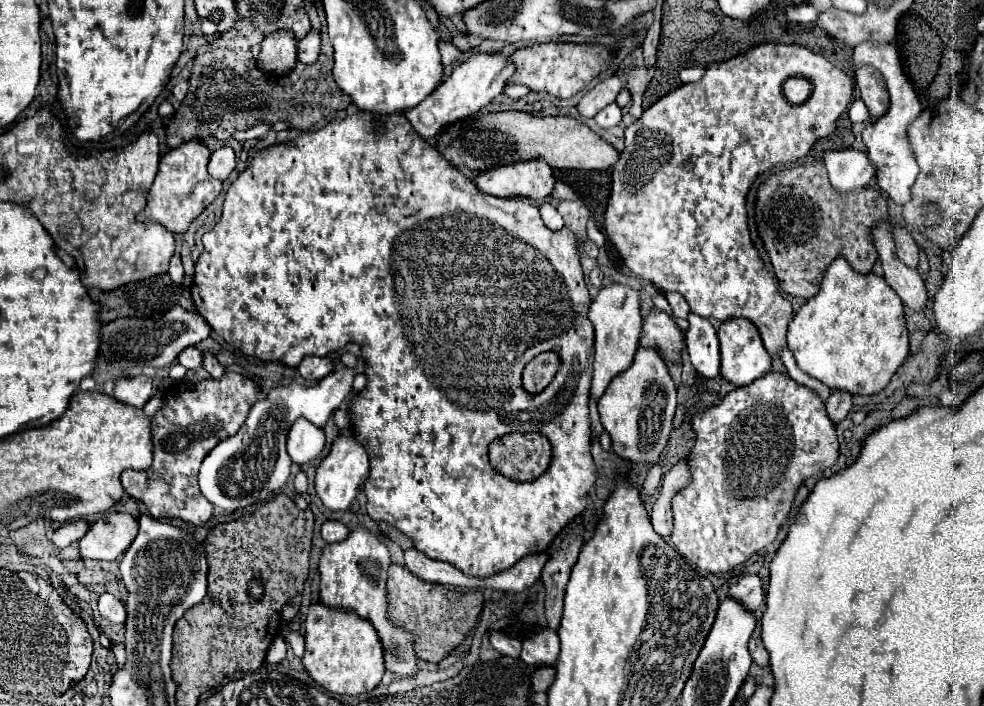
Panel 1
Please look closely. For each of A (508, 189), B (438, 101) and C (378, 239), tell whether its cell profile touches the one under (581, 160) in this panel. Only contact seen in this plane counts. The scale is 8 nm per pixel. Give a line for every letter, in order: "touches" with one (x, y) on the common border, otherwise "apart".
A: touches (520, 161)
B: touches (456, 121)
C: touches (444, 157)

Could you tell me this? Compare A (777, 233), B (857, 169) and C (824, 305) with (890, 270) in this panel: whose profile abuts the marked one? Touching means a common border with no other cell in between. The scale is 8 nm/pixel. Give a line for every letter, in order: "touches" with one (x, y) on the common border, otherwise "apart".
A: touches (873, 238)
B: apart
C: touches (893, 290)

